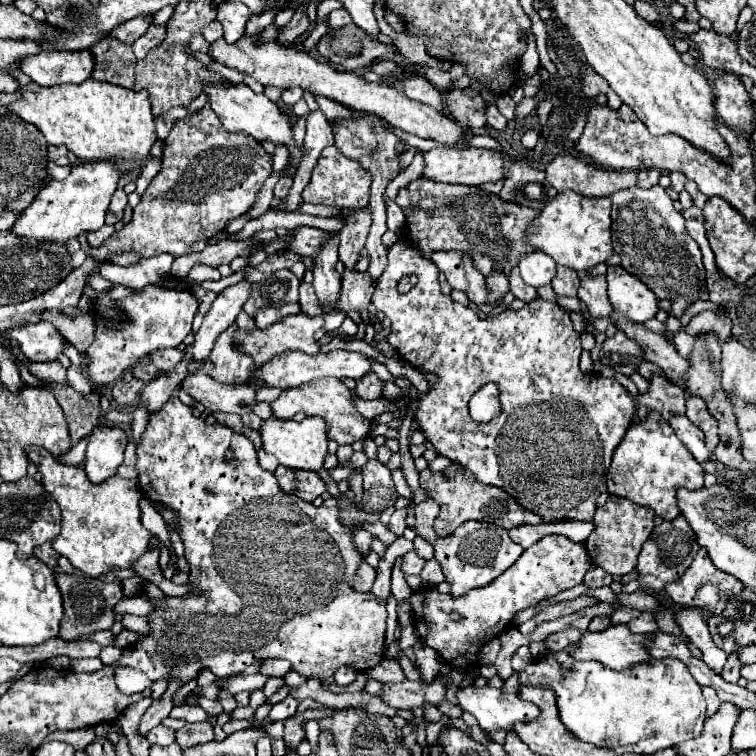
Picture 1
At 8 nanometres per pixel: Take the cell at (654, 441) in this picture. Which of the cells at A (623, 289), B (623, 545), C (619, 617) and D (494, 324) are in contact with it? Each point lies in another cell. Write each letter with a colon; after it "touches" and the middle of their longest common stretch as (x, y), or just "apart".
A: apart
B: touches (634, 502)
C: apart
D: touches (613, 454)

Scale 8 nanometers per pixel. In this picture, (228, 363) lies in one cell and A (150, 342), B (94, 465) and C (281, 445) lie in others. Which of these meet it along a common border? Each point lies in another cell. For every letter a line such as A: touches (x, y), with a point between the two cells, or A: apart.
A: apart
B: apart
C: apart

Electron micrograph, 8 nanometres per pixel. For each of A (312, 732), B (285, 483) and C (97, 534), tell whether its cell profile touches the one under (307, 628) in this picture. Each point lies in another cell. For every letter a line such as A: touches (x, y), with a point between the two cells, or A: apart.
A: apart
B: touches (289, 493)
C: touches (140, 487)

